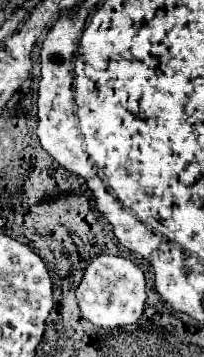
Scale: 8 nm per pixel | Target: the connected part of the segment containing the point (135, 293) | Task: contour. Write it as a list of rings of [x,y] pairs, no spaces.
[[[99,255],[89,261],[85,275],[77,287],[77,301],[81,315],[97,327],[123,327],[137,323],[145,311],[145,277],[143,271],[125,257]]]

